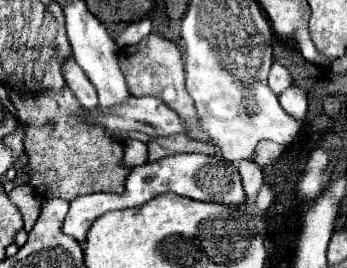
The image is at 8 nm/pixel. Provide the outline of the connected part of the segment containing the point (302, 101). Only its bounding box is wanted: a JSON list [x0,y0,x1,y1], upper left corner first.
[278,85,308,121]

